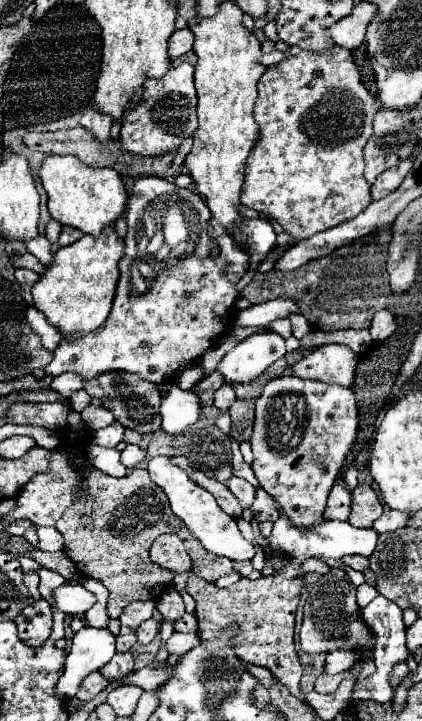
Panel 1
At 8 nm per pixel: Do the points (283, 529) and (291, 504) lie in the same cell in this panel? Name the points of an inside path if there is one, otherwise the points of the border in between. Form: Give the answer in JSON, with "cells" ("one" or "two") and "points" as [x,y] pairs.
{"cells":"two","points":[[282,515],[286,516],[292,522],[292,525],[295,525],[300,529],[307,529],[313,526]]}

